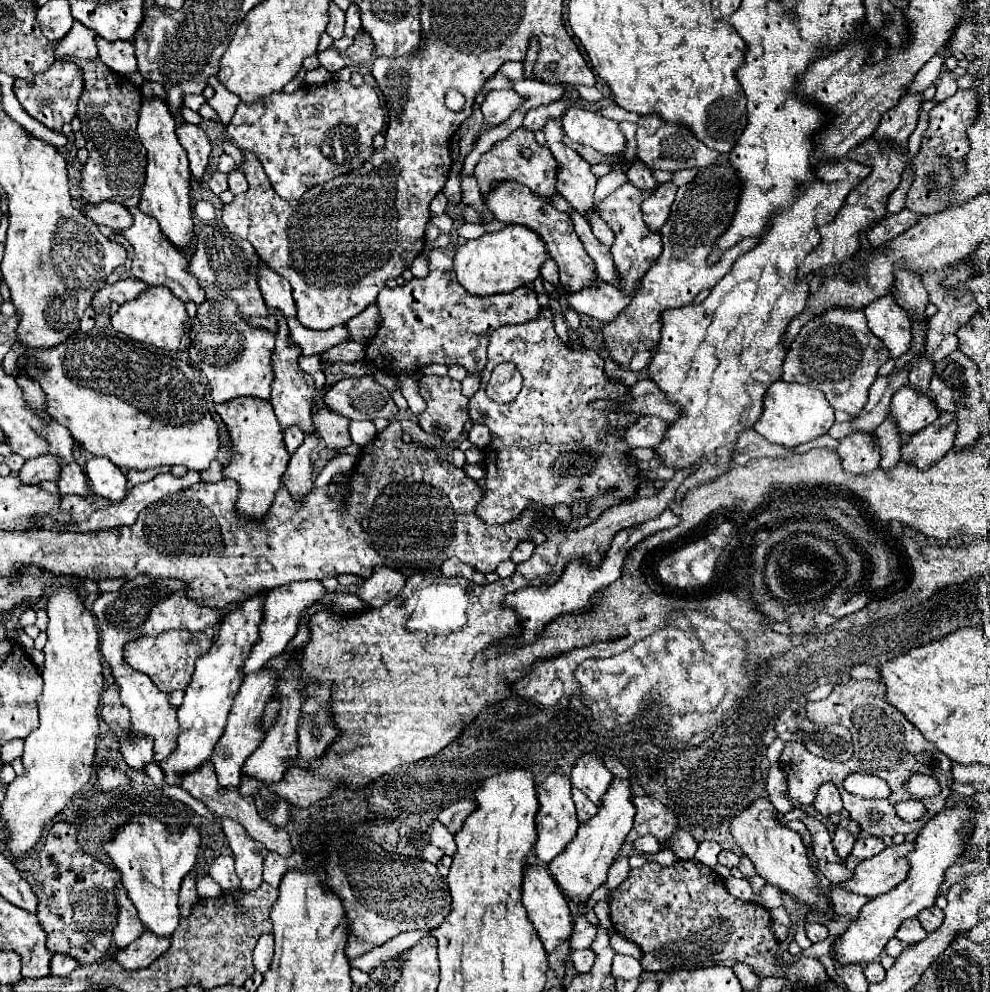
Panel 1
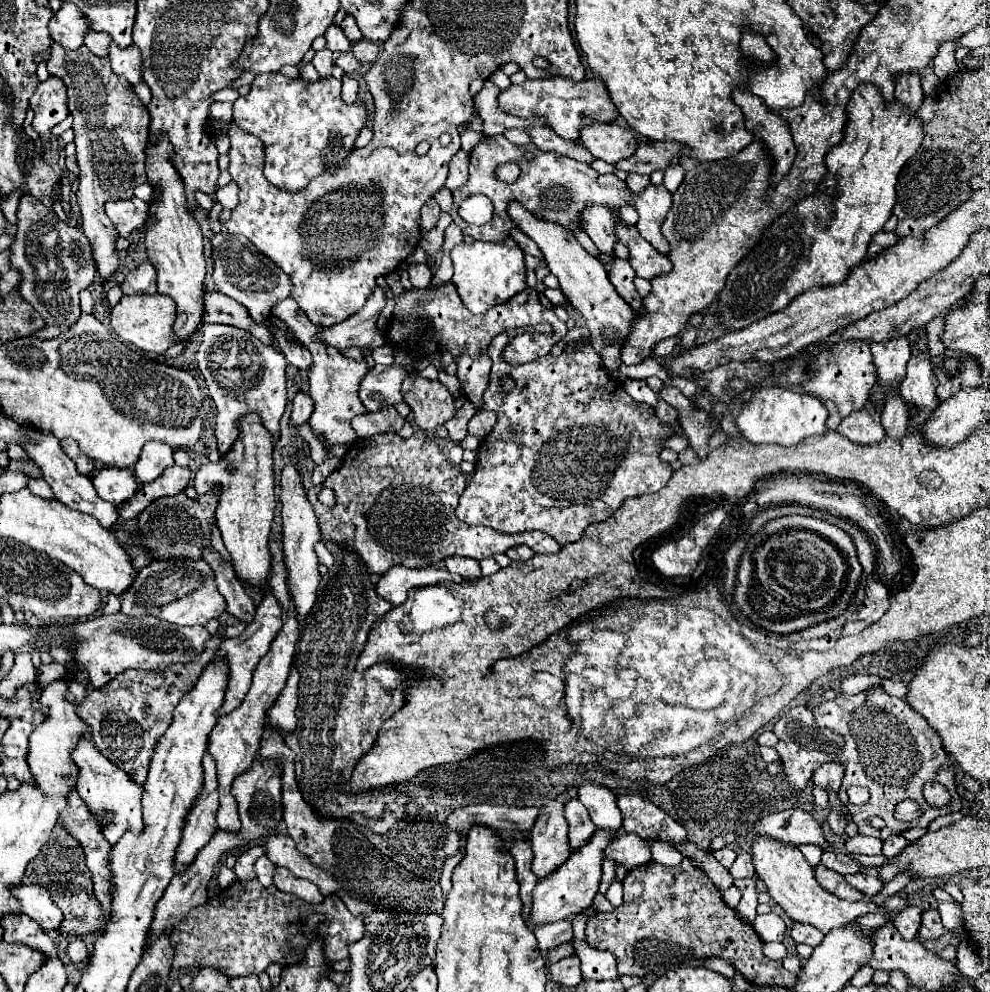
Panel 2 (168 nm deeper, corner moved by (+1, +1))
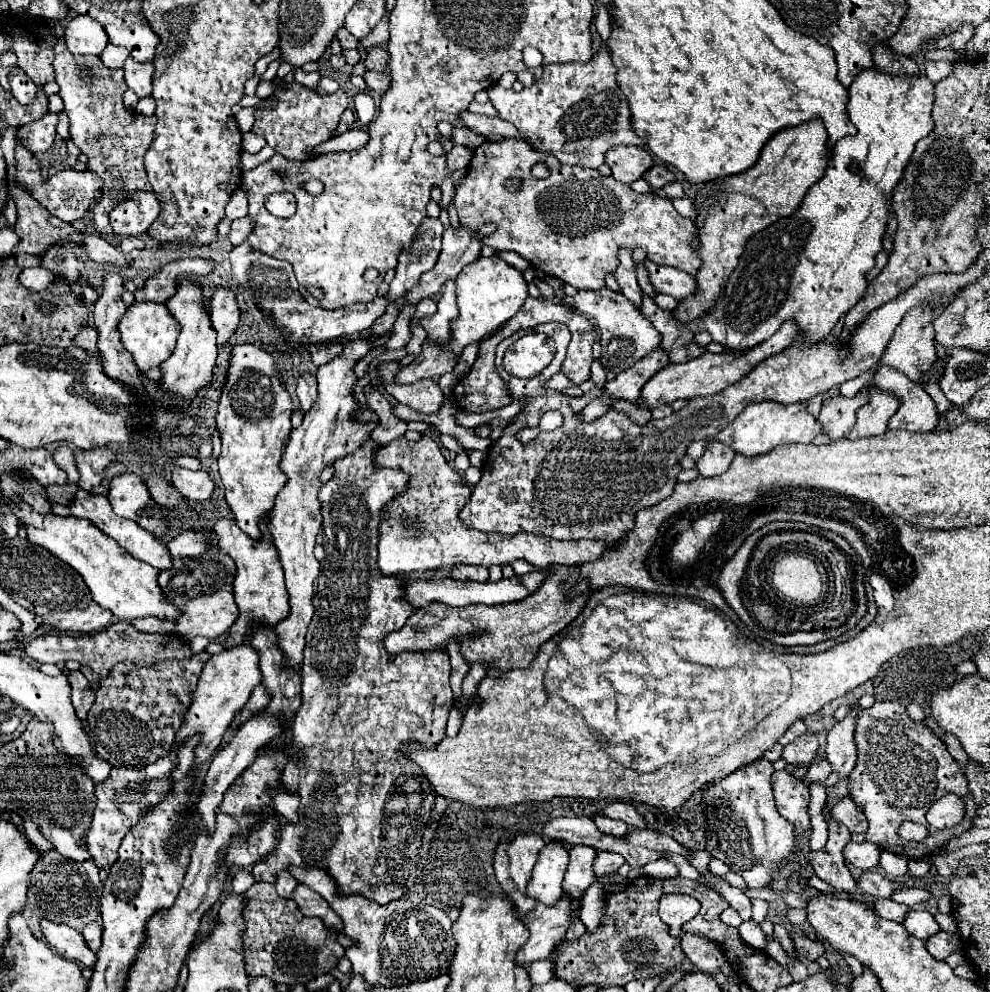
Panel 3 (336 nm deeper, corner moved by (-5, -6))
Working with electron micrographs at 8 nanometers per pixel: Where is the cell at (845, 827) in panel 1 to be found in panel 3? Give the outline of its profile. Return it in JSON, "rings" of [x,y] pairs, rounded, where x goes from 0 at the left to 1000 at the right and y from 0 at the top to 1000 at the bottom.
{"rings":[[[853,802],[846,806],[846,810],[840,815],[840,823],[851,829],[859,839],[875,839],[877,829],[873,819],[867,815],[867,810],[863,810],[863,806],[859,806],[859,802]]]}

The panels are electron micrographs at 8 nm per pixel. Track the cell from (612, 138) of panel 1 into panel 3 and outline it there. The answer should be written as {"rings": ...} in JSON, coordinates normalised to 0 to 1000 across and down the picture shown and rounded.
{"rings":[[[624,147],[612,153],[612,165],[618,171],[618,177],[624,183],[636,185],[640,181],[646,181],[653,171],[661,167],[659,157],[655,151],[644,147]]]}

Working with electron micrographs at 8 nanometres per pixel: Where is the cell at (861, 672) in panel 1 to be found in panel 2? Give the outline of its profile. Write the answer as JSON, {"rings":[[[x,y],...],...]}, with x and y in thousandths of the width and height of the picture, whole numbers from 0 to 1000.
{"rings":[[[891,683],[890,691],[898,701],[907,704],[914,704],[917,698],[916,691],[910,686]]]}

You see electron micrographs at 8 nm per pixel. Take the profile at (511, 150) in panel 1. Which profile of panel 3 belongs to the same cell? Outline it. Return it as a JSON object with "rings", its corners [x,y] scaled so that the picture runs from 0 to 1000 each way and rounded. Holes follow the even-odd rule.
{"rings":[[[511,139],[511,141],[505,141],[505,143],[489,143],[487,147],[483,147],[483,149],[479,151],[479,157],[477,157],[477,163],[475,163],[475,169],[473,169],[473,175],[471,175],[467,188],[461,192],[459,208],[461,208],[461,212],[463,212],[465,224],[467,224],[469,228],[473,228],[475,232],[481,232],[481,234],[483,234],[483,230],[485,230],[487,224],[499,224],[499,226],[503,228],[497,238],[485,238],[487,246],[497,248],[499,252],[523,254],[527,260],[535,262],[535,266],[537,266],[539,272],[545,272],[545,274],[549,274],[549,276],[554,276],[554,278],[560,278],[560,280],[564,280],[564,282],[568,282],[568,284],[572,284],[572,286],[578,286],[578,288],[584,290],[584,292],[606,292],[606,290],[612,288],[612,276],[620,276],[620,270],[624,268],[624,260],[622,260],[622,252],[624,252],[624,250],[636,250],[636,252],[648,250],[648,252],[653,254],[653,260],[659,262],[661,266],[667,266],[667,268],[681,268],[681,270],[685,270],[685,272],[695,274],[697,278],[703,278],[703,274],[705,274],[707,268],[709,268],[707,258],[703,258],[703,252],[705,252],[705,232],[703,232],[703,228],[701,228],[701,224],[699,224],[697,220],[689,220],[689,218],[681,212],[681,208],[679,208],[677,202],[667,200],[667,198],[661,196],[661,194],[659,194],[659,196],[644,196],[644,194],[640,194],[636,188],[632,188],[632,185],[628,185],[628,183],[622,183],[618,177],[608,177],[604,171],[598,171],[598,169],[568,167],[564,161],[560,161],[560,157],[541,153],[541,151],[537,151],[529,141],[521,141],[521,139]],[[543,163],[552,165],[554,171],[556,171],[556,175],[554,175],[552,179],[547,179],[547,181],[543,181],[543,179],[537,177],[537,167],[543,165]],[[517,179],[527,181],[523,194],[515,194],[515,192],[511,190],[511,181],[517,181]]]}

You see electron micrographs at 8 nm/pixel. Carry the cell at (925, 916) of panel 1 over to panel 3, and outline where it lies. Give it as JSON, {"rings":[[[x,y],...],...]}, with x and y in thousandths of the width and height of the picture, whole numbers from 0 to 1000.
{"rings":[[[947,940],[943,946],[935,948],[935,956],[945,968],[956,968],[962,960],[970,960],[972,958],[972,950],[964,942]]]}

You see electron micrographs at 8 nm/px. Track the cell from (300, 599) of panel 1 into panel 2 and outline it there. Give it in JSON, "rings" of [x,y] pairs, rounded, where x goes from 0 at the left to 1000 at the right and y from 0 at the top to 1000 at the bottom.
{"rings":[[[269,594],[269,596],[267,596],[267,604],[265,604],[265,608],[263,608],[261,614],[259,614],[259,622],[257,622],[255,628],[246,634],[246,638],[244,638],[242,642],[224,646],[220,658],[230,664],[230,670],[232,670],[232,686],[230,686],[226,711],[224,711],[224,715],[220,717],[220,721],[232,719],[232,717],[238,715],[238,711],[246,705],[246,701],[248,701],[248,697],[253,695],[253,689],[255,689],[255,676],[257,676],[257,672],[261,670],[261,666],[273,656],[273,650],[275,650],[275,646],[279,644],[279,638],[283,638],[283,630],[285,630],[285,610],[283,610],[283,606],[277,602],[275,594]]]}

